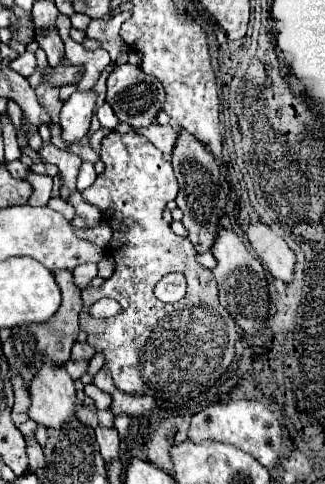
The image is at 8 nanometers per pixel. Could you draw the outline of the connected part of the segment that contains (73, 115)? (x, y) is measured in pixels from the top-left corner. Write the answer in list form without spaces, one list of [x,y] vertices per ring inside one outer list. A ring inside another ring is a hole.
[[[75,90],[61,108],[61,130],[65,142],[81,140],[91,124],[91,116],[97,106],[97,94],[93,90]]]

